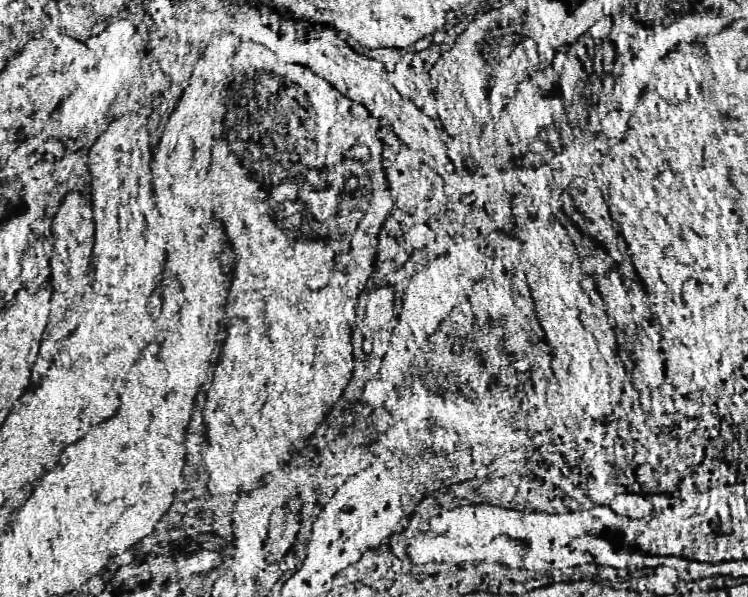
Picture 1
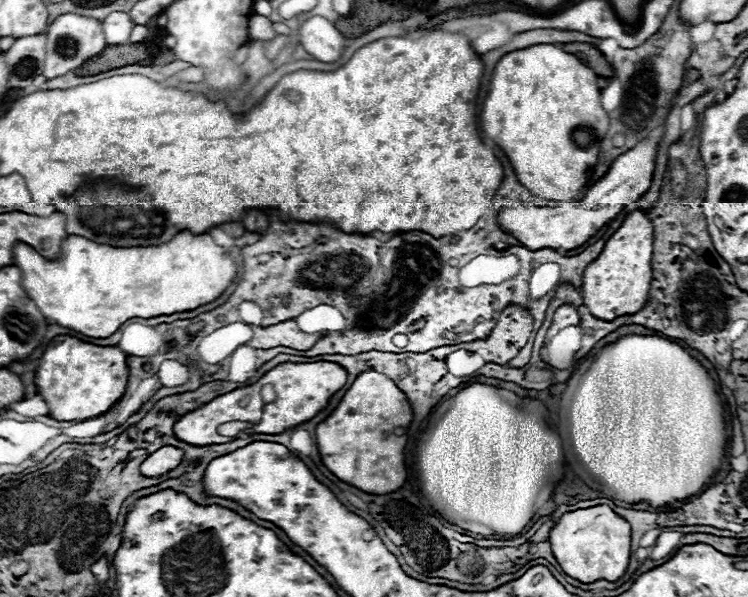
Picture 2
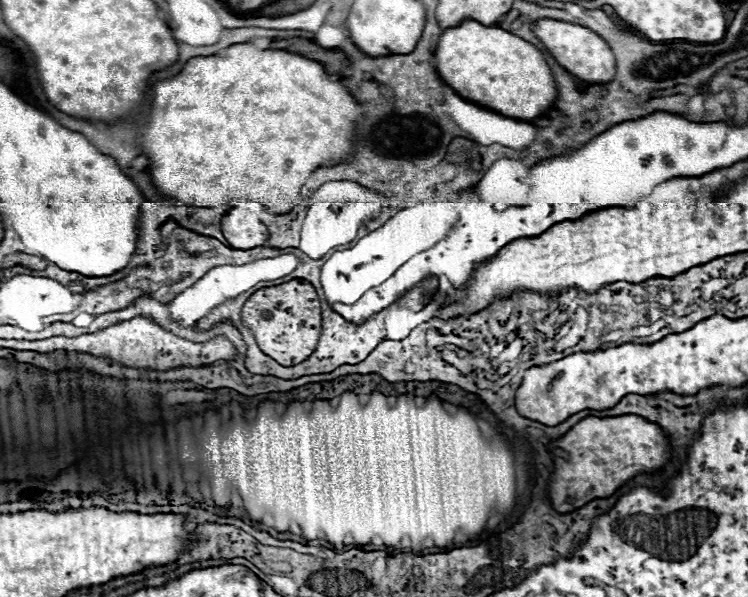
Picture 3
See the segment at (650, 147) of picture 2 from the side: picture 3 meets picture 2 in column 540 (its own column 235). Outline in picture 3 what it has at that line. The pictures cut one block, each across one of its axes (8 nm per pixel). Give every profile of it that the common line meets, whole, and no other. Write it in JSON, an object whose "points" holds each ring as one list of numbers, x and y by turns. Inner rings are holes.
{"points":[[234,206,224,214,222,234,228,240,228,244,236,250,266,246,266,240,268,240,268,230,258,220,258,216,240,206]]}

